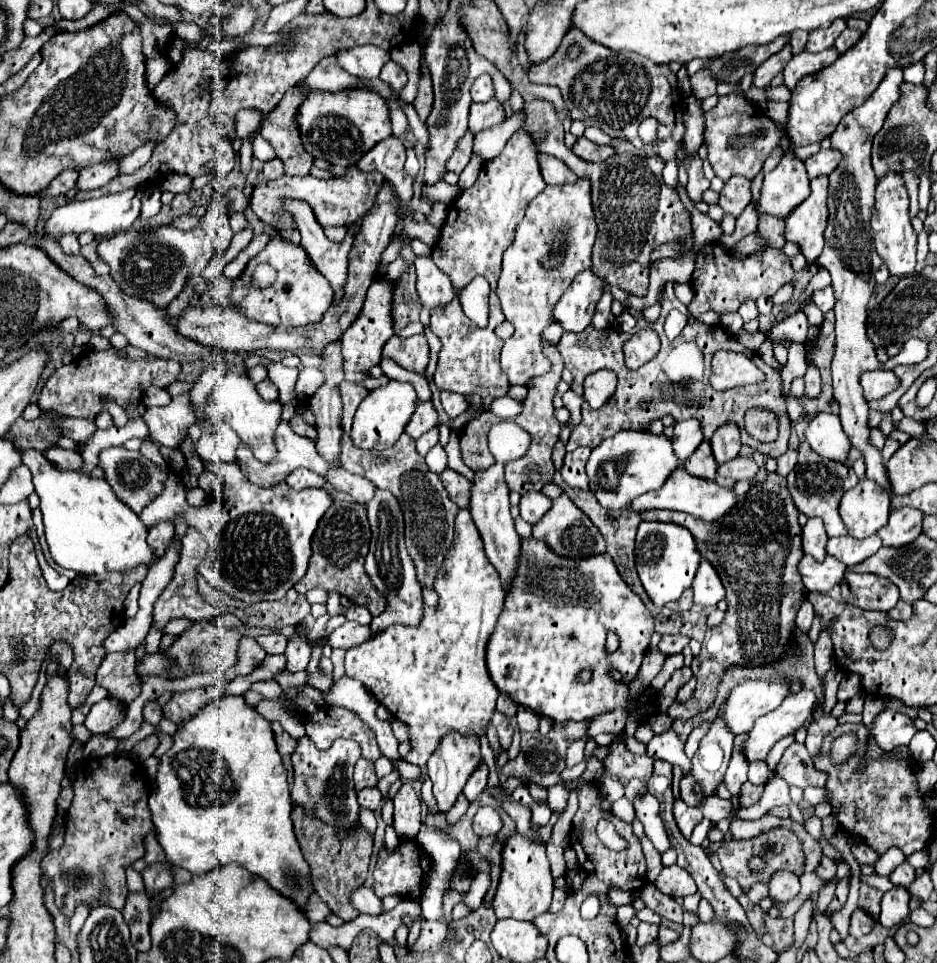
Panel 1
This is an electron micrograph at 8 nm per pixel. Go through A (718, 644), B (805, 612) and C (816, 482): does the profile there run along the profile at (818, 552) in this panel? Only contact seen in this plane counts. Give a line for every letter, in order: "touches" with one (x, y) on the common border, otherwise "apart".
A: touches (801, 541)
B: apart
C: touches (823, 523)

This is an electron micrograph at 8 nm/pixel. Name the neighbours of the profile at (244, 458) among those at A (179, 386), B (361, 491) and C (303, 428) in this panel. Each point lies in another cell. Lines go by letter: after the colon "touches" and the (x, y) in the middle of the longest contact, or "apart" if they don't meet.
A: apart
B: touches (331, 469)
C: touches (298, 433)

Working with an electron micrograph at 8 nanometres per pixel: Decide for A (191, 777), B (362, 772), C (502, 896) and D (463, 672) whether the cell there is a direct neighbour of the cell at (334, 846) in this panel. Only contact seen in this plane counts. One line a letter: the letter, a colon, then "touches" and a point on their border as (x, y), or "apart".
A: touches (300, 847)
B: apart
C: apart
D: apart

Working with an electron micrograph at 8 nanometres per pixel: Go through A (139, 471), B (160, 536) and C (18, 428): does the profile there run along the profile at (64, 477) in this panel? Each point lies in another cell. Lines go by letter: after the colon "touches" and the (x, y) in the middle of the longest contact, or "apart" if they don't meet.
A: touches (118, 497)
B: touches (150, 547)
C: touches (33, 449)

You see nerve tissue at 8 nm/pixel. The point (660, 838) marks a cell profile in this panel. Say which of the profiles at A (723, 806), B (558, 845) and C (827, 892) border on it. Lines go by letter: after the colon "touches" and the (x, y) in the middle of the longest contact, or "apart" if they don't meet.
A: apart
B: apart
C: apart

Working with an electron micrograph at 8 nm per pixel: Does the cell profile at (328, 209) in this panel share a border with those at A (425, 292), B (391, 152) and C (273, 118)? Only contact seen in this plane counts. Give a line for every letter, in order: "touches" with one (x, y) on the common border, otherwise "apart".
A: apart
B: touches (371, 171)
C: touches (296, 175)

